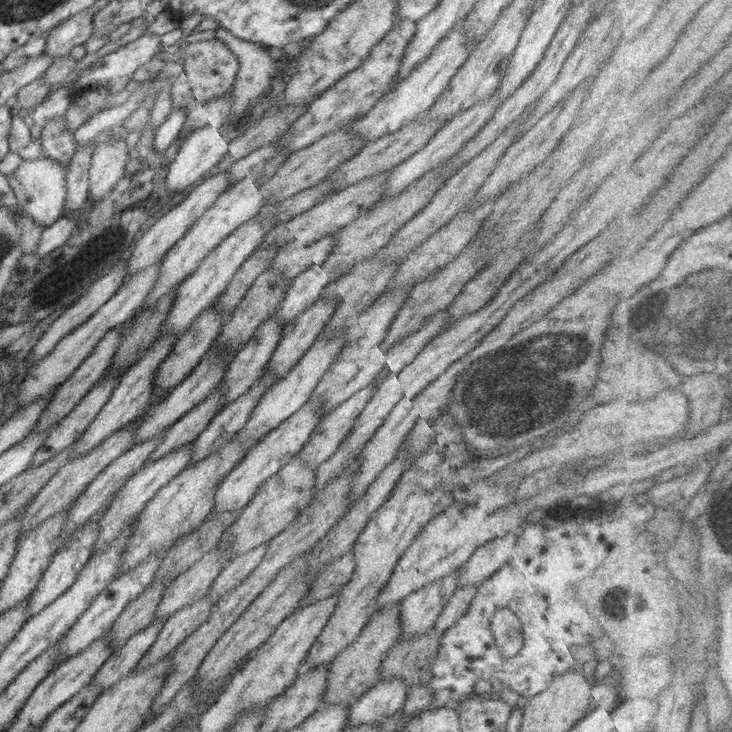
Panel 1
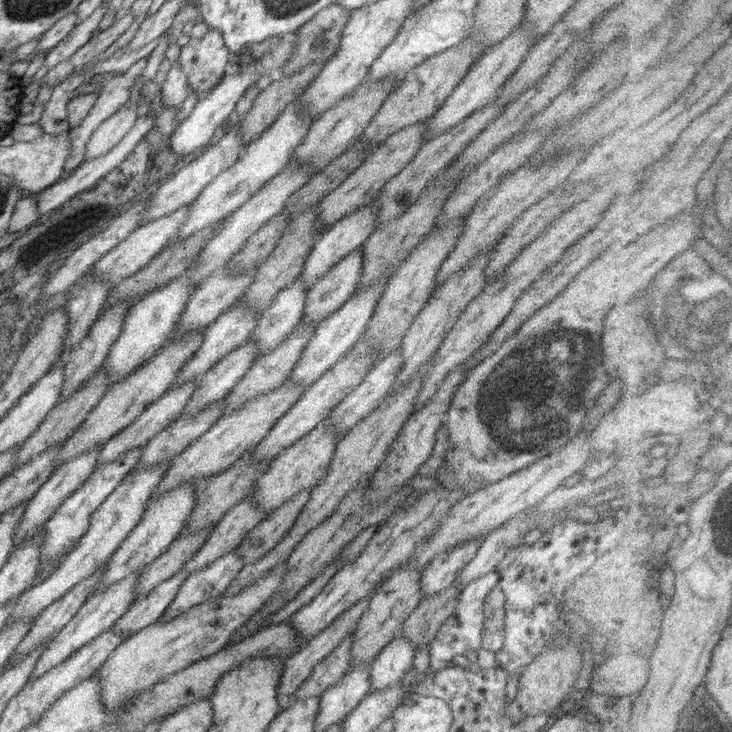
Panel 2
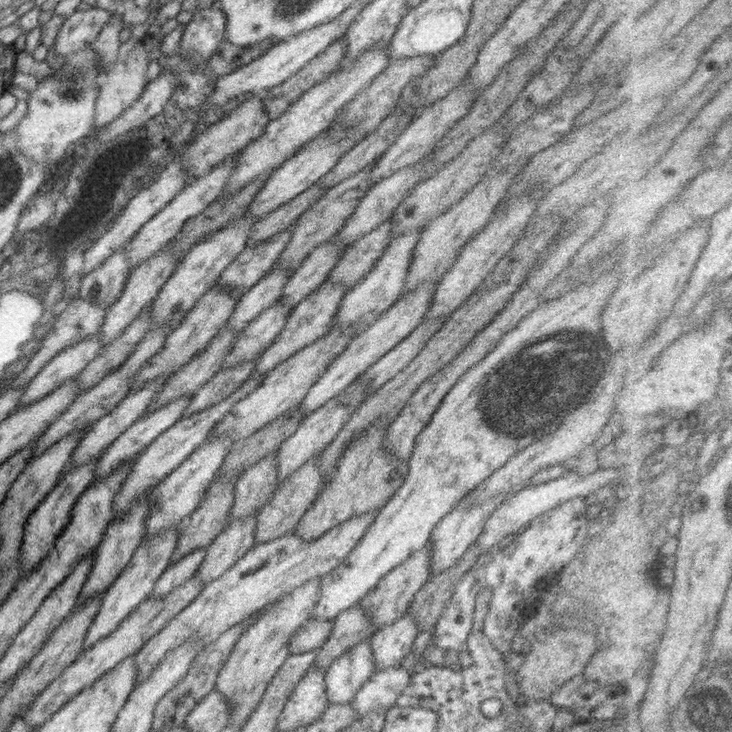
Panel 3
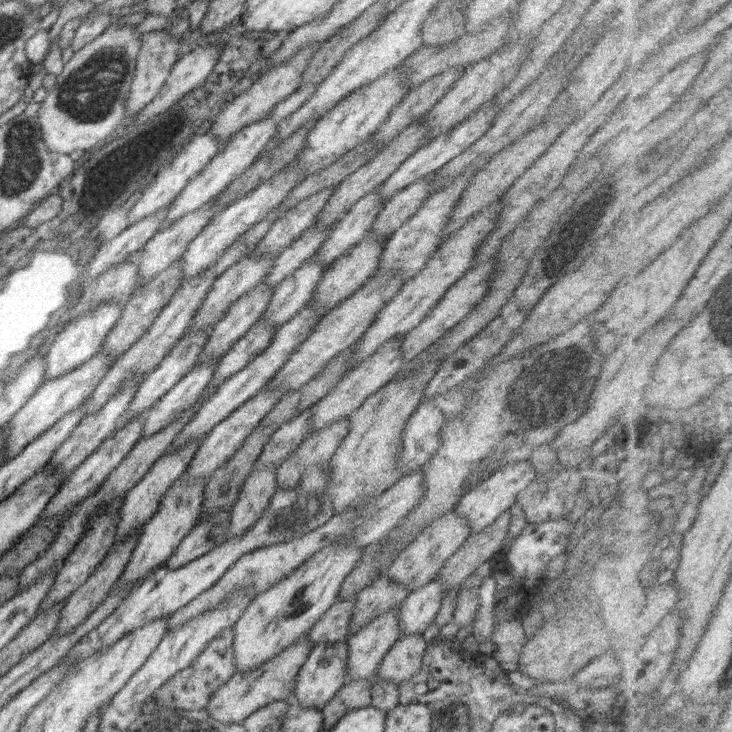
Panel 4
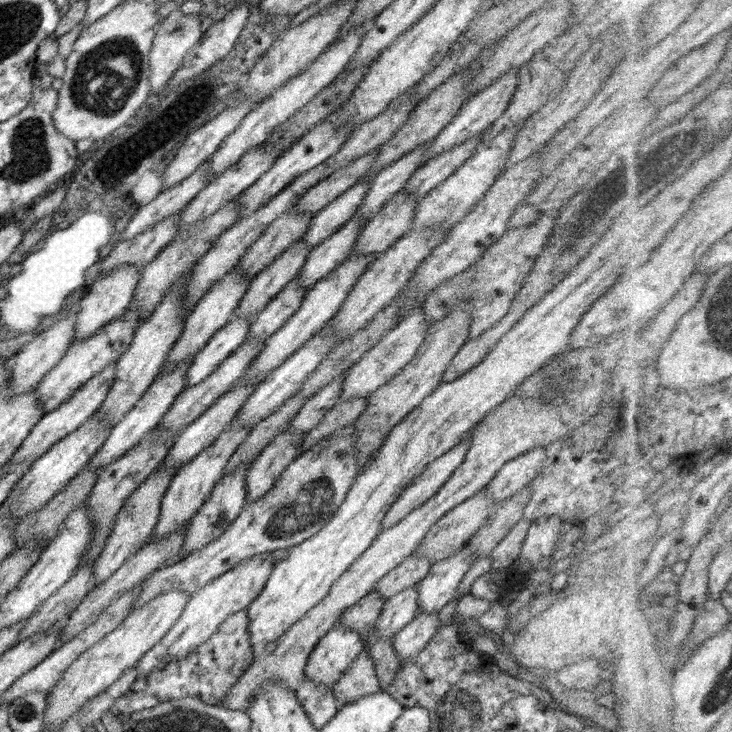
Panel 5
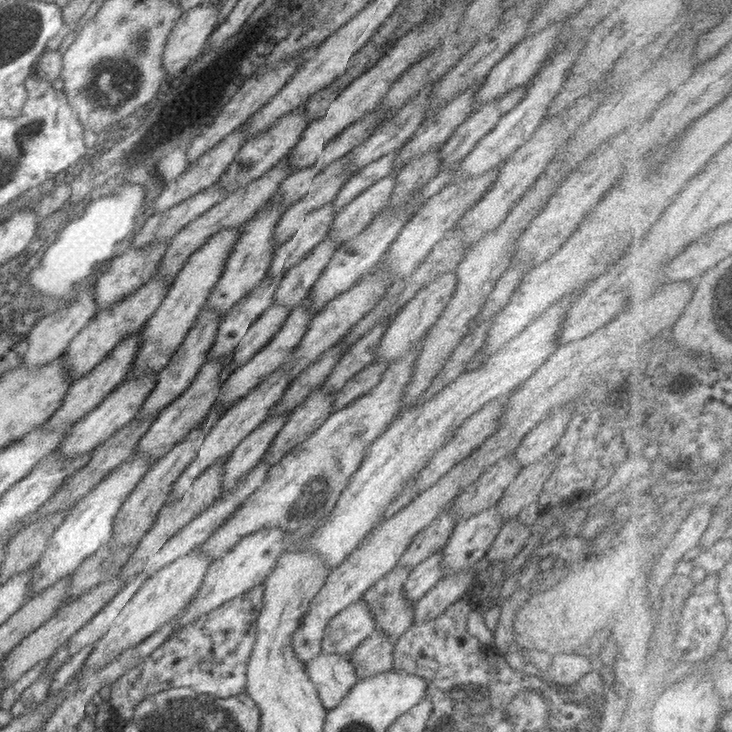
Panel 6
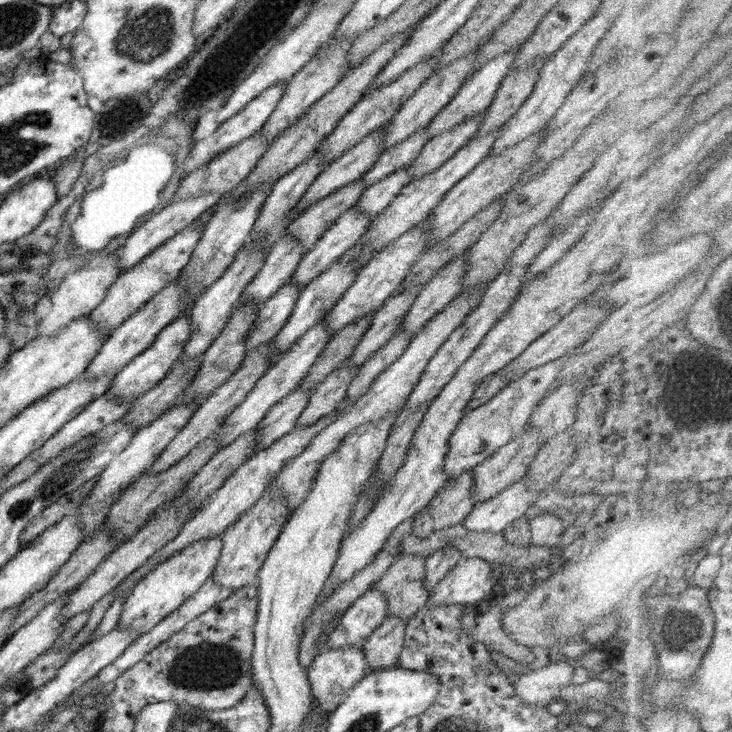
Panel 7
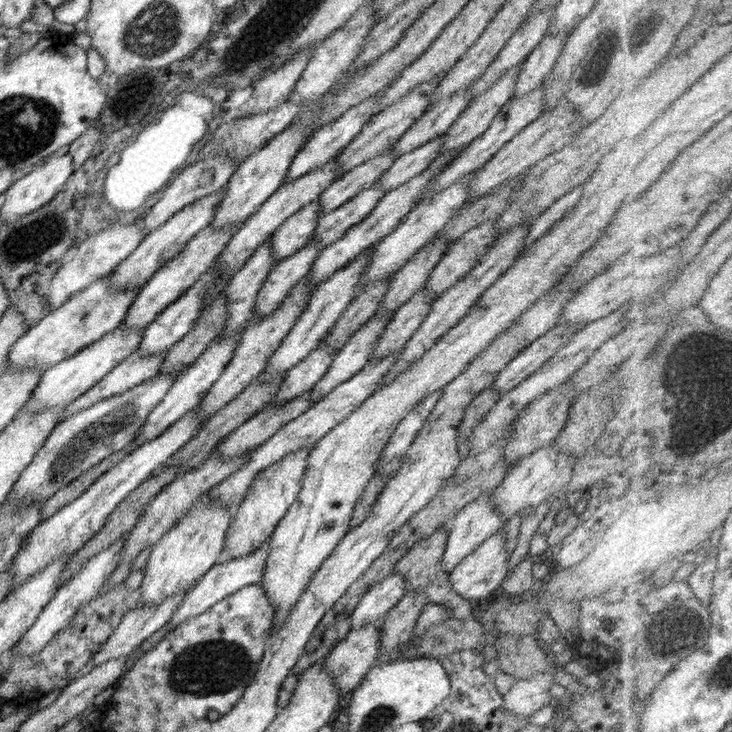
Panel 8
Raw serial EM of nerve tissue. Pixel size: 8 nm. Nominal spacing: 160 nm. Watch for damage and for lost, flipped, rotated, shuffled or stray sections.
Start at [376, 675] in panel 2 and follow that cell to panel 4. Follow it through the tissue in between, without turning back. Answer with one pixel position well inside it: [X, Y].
[419, 610]

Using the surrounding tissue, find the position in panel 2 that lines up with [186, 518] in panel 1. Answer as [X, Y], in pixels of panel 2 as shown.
[182, 511]

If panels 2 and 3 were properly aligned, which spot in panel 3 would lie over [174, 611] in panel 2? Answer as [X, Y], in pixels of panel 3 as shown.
[177, 616]

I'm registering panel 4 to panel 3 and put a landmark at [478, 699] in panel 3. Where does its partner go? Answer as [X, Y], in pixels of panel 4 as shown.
[483, 693]

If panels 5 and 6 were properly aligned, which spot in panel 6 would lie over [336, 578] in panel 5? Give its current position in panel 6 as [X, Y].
[340, 569]

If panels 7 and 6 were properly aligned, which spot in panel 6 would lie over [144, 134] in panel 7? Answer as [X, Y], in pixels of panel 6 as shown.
[140, 143]

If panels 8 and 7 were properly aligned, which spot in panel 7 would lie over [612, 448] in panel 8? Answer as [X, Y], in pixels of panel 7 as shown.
[605, 454]

